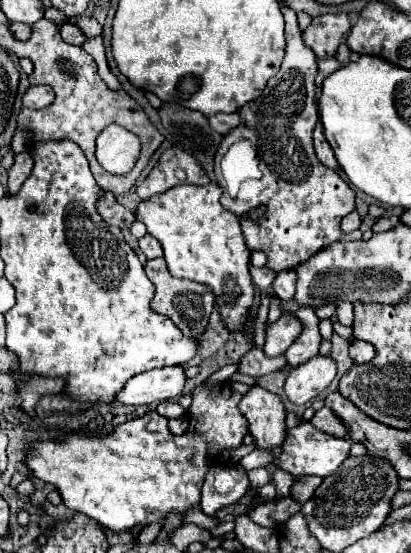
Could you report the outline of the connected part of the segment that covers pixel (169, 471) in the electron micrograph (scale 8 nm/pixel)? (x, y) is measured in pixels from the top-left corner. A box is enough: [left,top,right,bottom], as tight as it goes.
[27,384,247,532]

